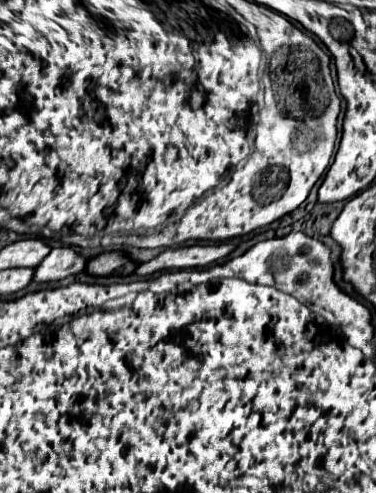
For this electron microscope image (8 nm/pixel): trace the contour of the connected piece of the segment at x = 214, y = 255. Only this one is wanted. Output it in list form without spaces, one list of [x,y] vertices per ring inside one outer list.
[[[222,242],[222,244],[194,244],[194,246],[180,246],[170,248],[152,258],[150,262],[144,262],[136,268],[136,274],[148,276],[160,270],[182,270],[182,268],[204,268],[210,266],[222,258],[226,258],[236,244]]]

